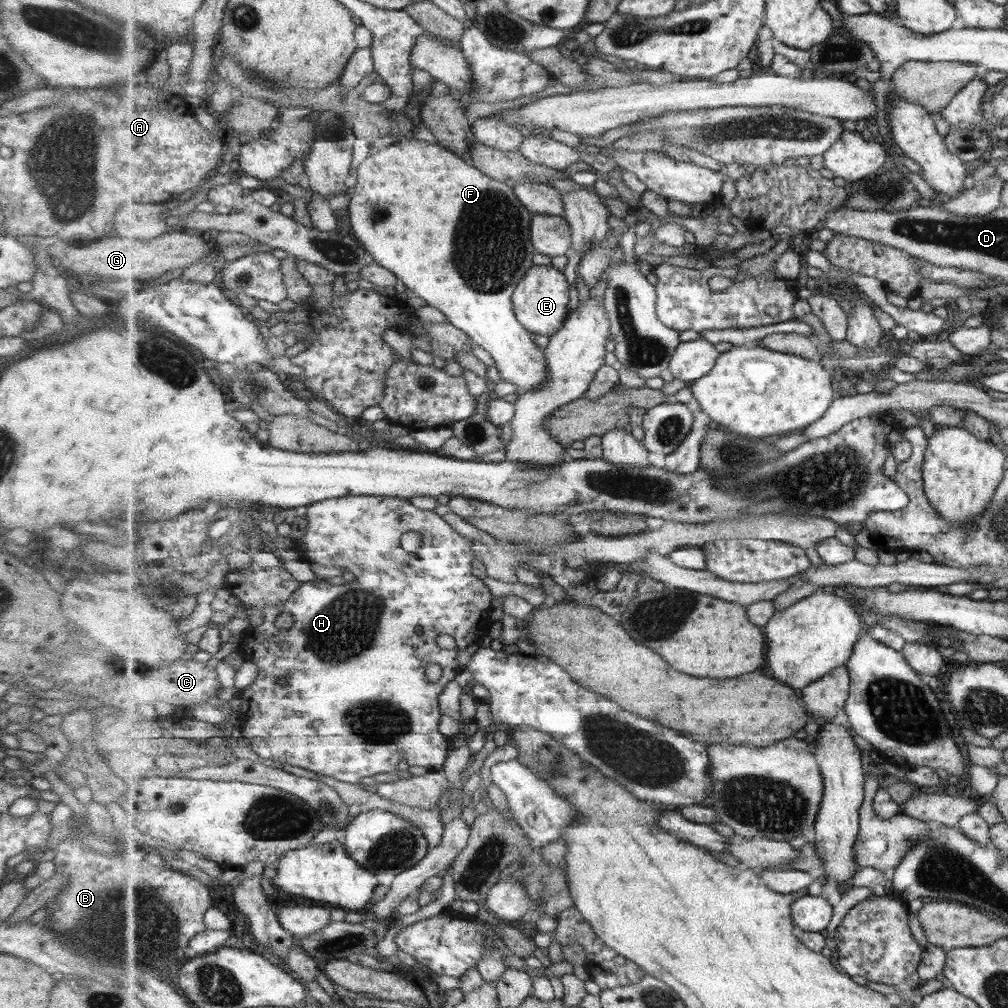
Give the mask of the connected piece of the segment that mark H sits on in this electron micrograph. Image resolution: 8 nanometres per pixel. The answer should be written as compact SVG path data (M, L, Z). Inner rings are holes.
M344 496L338 499L329 499L309 505L306 512L308 529L304 536L295 543L295 550L301 553L305 561L317 563L319 565L339 565L347 566L353 570L355 575L354 582L346 583L345 586L331 586L324 580L315 579L314 582L302 583L302 588L294 593L285 604L280 606L269 606L263 615L265 622L259 626L249 625L243 632L237 650L244 661L254 662L258 666L258 678L251 686L238 692L241 700L240 710L241 719L238 725L244 737L248 739L252 750L261 758L269 758L277 763L288 763L293 766L311 770L316 774L323 776L331 776L349 784L360 784L361 778L367 776L375 776L375 774L383 774L383 772L394 772L405 765L423 766L428 771L445 770L445 761L449 751L455 746L456 742L453 738L445 736L440 730L440 720L442 710L440 709L439 696L443 694L443 690L447 688L447 684L453 681L459 674L459 652L467 650L467 646L473 644L473 634L475 640L483 638L489 634L489 616L498 613L498 605L495 603L493 593L489 590L489 586L481 581L475 573L473 573L474 542L462 536L452 524L449 524L443 516L435 512L434 509L421 509L414 506L409 499L403 497L386 497L386 496ZM413 530L425 534L423 546L411 554L402 546L402 537L405 532ZM287 612L295 620L292 627L281 629L275 626L275 618L279 614ZM417 628L423 628L422 634L417 634ZM439 634L451 635L455 642L454 649L441 648L437 644L437 636ZM436 663L441 667L442 676L437 682L429 682L425 668L427 664ZM286 679L287 685L281 686L279 682Z

